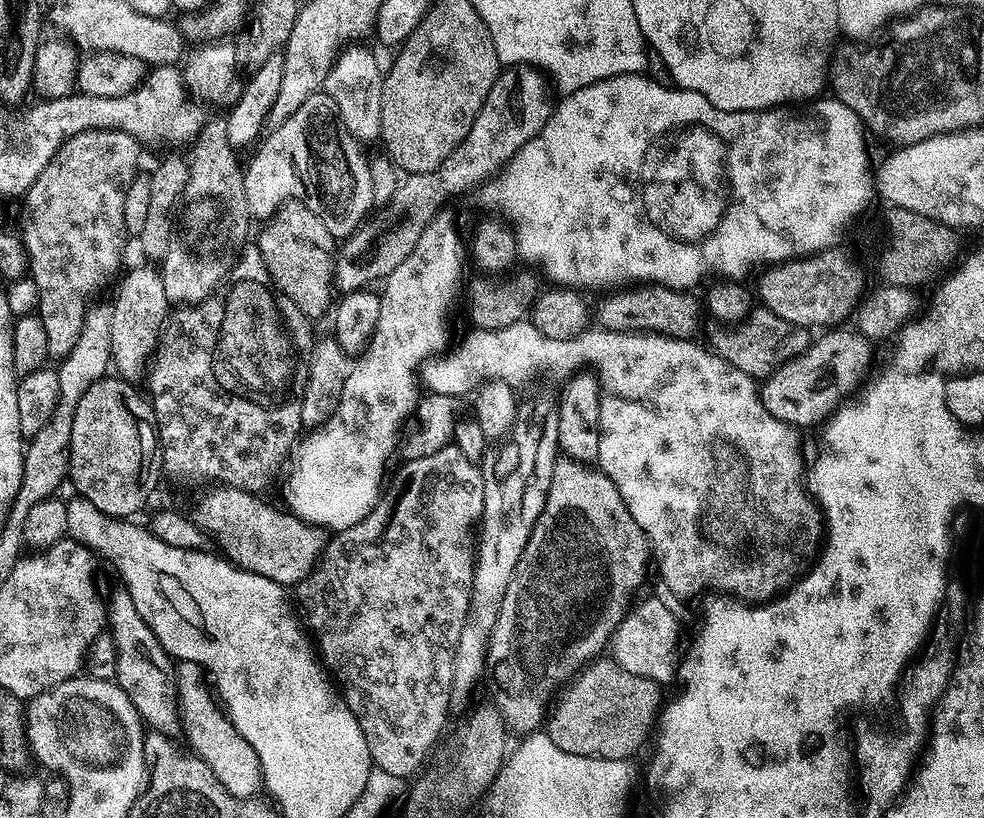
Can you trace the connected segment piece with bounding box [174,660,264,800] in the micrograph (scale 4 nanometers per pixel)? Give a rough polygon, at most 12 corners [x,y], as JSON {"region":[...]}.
{"region":[[176,660],[182,736],[237,800],[261,791],[238,734],[199,664]]}

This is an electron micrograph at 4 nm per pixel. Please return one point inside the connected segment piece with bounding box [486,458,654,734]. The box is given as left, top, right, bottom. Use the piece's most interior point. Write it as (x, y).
(573, 584)

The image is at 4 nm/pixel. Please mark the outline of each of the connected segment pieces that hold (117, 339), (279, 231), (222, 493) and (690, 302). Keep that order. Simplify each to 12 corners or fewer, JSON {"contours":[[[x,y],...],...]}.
{"contours":[[[159,271],[119,277],[110,328],[115,375],[147,377],[170,315]],[[290,200],[263,225],[280,295],[316,322],[334,304],[337,241]],[[215,487],[198,527],[237,568],[285,586],[330,536],[241,488]],[[661,284],[612,290],[595,309],[609,332],[690,340],[702,300]]]}

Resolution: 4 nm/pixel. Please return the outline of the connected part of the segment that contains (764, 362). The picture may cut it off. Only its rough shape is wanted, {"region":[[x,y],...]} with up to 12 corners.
{"region":[[763,306],[724,326],[712,351],[753,378],[803,354],[809,329]]}

